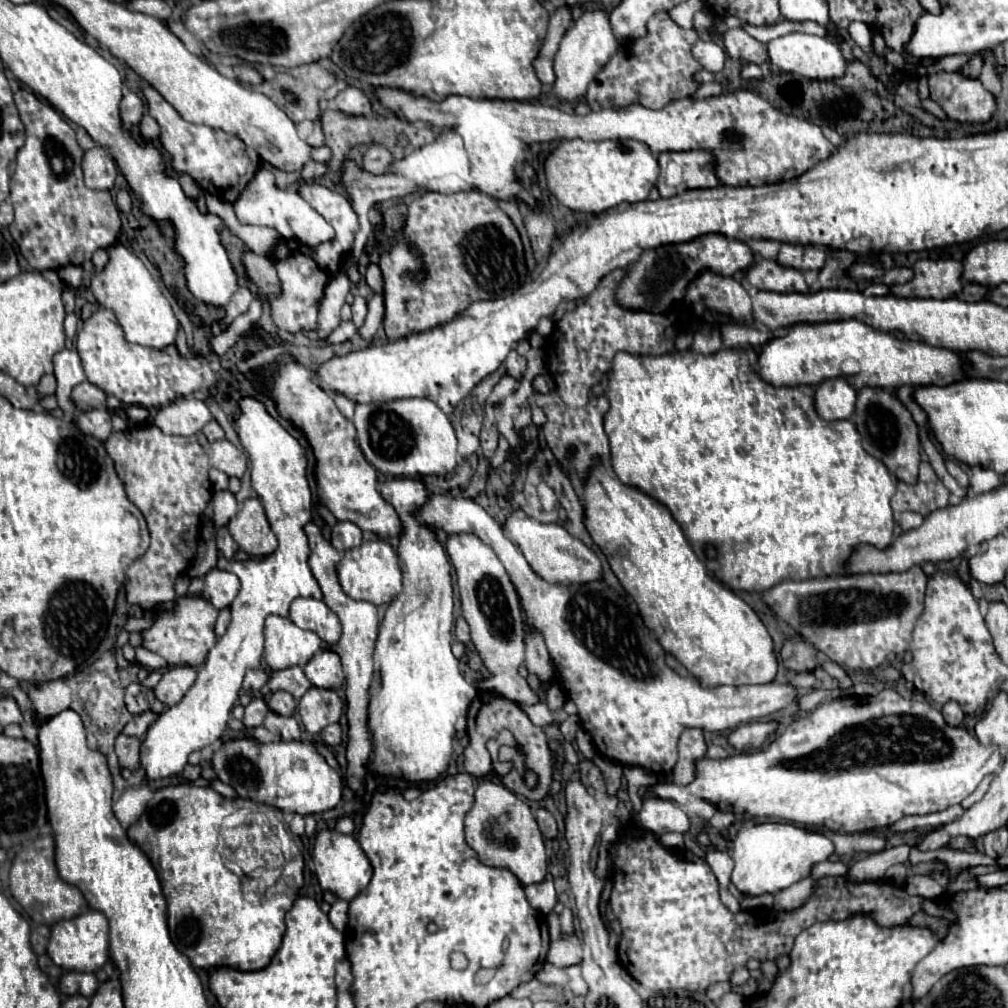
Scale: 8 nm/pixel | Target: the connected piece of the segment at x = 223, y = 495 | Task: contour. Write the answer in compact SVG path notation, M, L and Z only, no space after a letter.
M217 491L213 493L213 499L209 505L213 507L213 523L215 527L223 527L231 521L231 517L237 513L237 499L231 491Z

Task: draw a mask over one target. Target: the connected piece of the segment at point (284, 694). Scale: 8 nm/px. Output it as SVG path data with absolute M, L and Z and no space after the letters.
M275 691L267 703L269 703L269 709L277 711L279 715L293 715L295 713L295 699L289 691Z

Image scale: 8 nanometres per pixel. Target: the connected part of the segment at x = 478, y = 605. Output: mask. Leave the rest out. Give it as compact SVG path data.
M473 533L449 535L445 551L457 575L457 585L461 593L461 611L471 627L471 641L479 651L487 669L493 673L493 677L483 681L479 687L495 691L497 695L503 695L519 705L539 703L539 695L527 685L525 677L517 673L519 663L523 663L525 657L525 625L521 619L517 591L503 563L495 555L495 551Z

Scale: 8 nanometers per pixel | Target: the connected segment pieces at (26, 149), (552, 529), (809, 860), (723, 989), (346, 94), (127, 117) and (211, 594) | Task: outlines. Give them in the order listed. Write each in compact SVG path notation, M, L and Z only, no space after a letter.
M27 89L15 93L15 103L25 125L25 145L17 153L17 167L9 183L15 207L15 219L9 225L11 237L37 271L83 265L93 251L117 241L121 231L119 210L109 191L85 187L81 173L83 149L77 145L75 131L67 121Z
M513 511L505 523L505 535L519 545L521 553L525 555L533 571L537 571L537 575L541 575L549 583L571 585L571 583L589 583L589 581L601 579L601 573L603 573L601 559L585 543L569 535L559 525L553 525L553 523L545 525L531 517L525 517L521 511Z
M761 823L751 829L743 829L737 839L733 841L731 859L735 861L735 869L731 873L731 883L747 897L757 897L763 893L777 893L805 877L809 877L809 871L815 863L825 861L833 853L833 843L821 835L821 833L809 833L793 823Z
M713 983L713 985L707 987L707 997L709 997L713 1003L717 1003L729 989L731 989L729 983Z
M347 87L335 97L337 109L349 113L349 115L371 115L371 101L367 95L357 87Z
M125 91L121 105L119 105L119 113L121 113L123 129L129 129L129 131L135 129L143 115L143 99L133 91Z
M213 567L207 575L205 575L205 597L217 607L217 609L225 609L233 603L233 599L237 597L239 593L239 579L237 575L229 573L229 571L223 571L223 569L217 569Z

